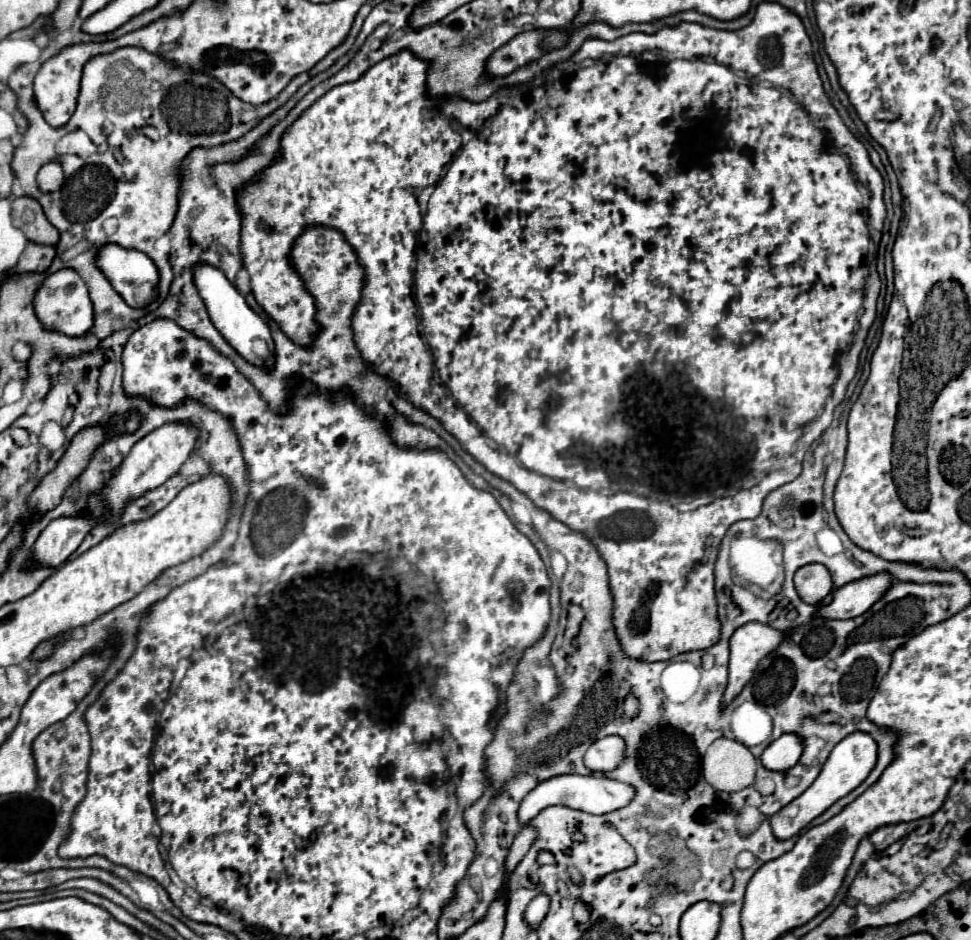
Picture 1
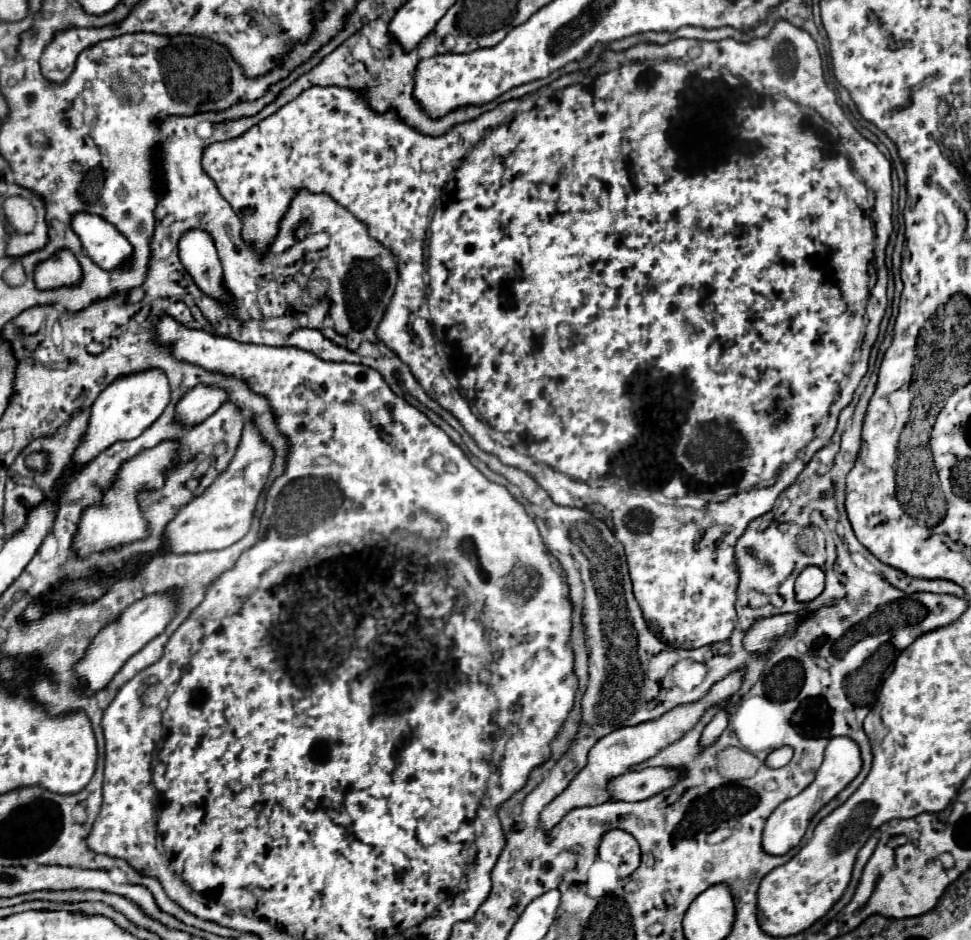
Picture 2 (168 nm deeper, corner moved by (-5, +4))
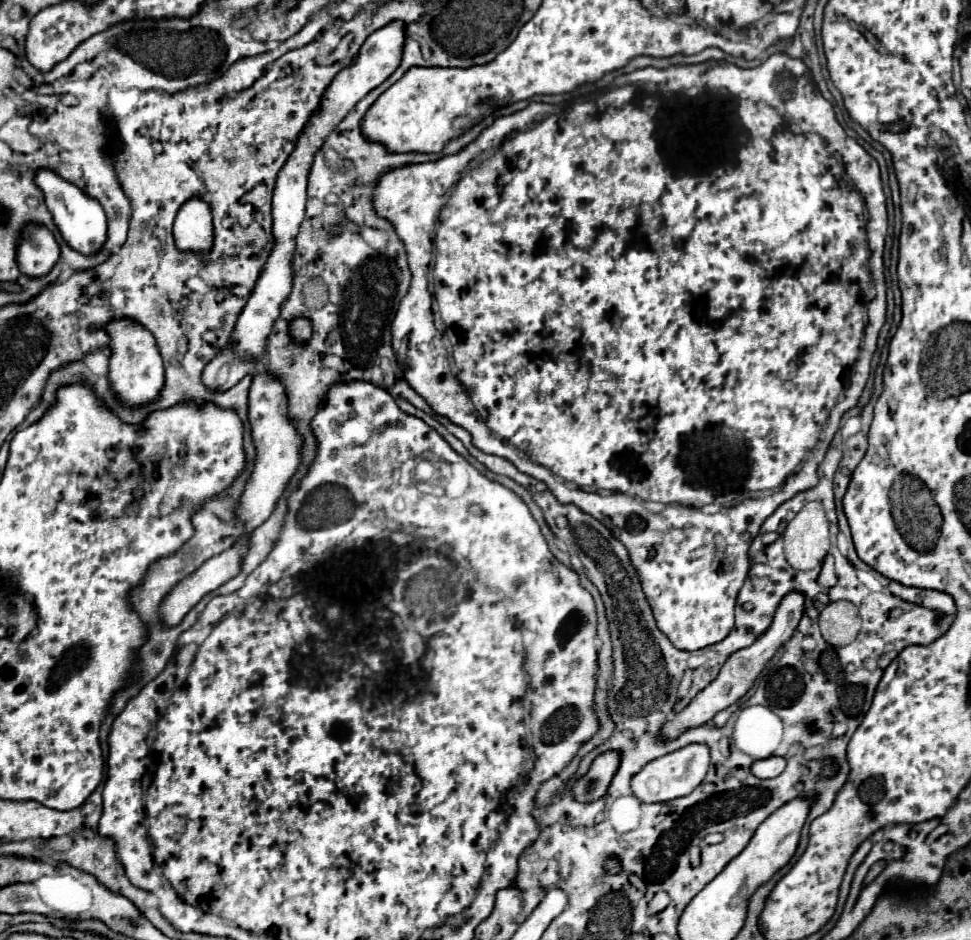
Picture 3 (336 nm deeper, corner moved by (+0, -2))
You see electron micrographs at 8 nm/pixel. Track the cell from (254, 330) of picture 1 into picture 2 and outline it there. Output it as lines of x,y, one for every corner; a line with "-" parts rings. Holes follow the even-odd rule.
188,230
178,242
178,250
180,262
206,296
218,300
220,304
230,304
234,300
228,288
224,286
222,264
216,254
214,240
208,232

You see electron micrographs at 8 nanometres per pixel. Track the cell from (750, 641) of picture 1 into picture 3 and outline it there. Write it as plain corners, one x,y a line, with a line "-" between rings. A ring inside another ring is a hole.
689,744
677,752
665,754
653,762
649,762
637,776
631,780
633,794
641,802
669,802
673,798
681,798
691,794
705,778
709,766
709,748
707,744

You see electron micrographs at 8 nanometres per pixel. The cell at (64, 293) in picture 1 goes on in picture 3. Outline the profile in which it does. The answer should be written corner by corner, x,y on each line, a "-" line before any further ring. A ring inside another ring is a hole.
27,224
17,244
17,264
27,276
43,276
59,260
59,244
49,228

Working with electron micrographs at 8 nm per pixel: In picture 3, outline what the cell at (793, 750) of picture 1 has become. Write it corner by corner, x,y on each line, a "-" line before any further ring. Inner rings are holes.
779,756
755,760
753,766
751,766
751,772
753,772
757,778
761,778
761,780
775,778
775,776
779,776
783,770
785,770
785,758
779,758

